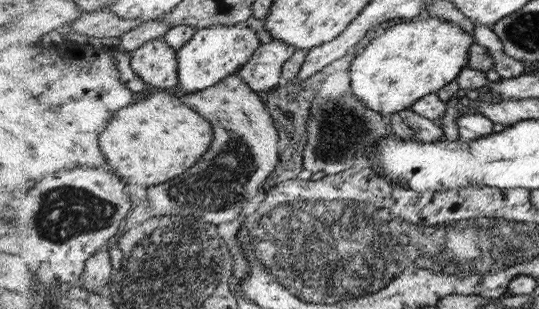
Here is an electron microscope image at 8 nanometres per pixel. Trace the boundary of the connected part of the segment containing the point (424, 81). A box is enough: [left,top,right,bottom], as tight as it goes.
[349,17,473,113]

